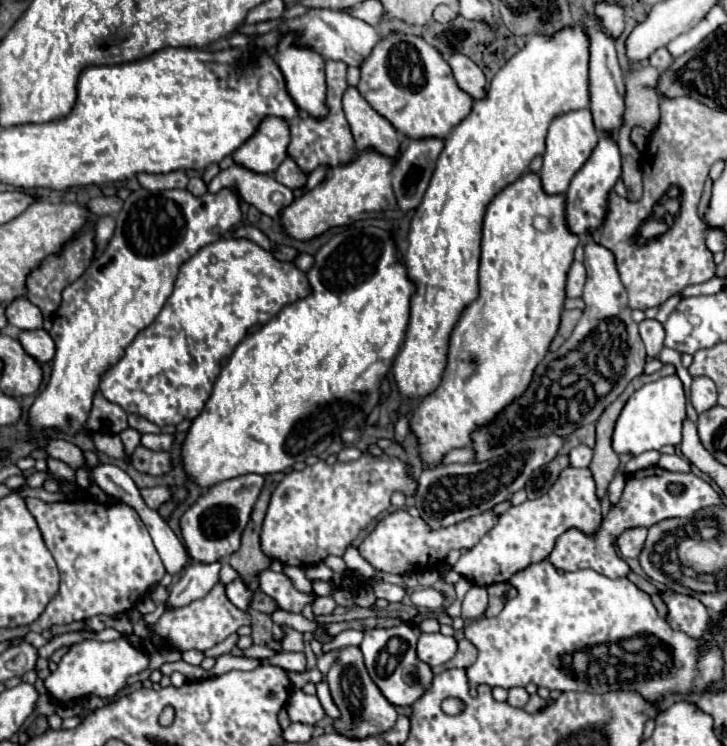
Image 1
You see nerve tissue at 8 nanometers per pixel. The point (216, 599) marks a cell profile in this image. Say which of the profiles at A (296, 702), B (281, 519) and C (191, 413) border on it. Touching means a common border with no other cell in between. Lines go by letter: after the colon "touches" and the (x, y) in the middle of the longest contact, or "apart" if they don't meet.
A: apart
B: apart
C: apart

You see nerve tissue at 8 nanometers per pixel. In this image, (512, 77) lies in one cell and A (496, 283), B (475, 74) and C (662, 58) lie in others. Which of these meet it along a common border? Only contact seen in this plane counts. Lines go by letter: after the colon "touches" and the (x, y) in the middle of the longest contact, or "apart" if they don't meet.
A: touches (477, 280)
B: touches (483, 94)
C: apart

